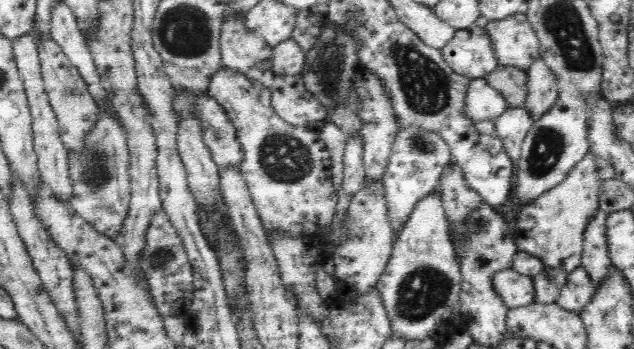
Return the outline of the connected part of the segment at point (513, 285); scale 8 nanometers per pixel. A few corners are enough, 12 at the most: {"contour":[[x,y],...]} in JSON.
{"contour":[[496,273],[494,289],[509,309],[536,303],[531,276]]}

